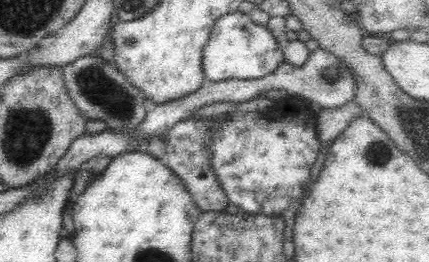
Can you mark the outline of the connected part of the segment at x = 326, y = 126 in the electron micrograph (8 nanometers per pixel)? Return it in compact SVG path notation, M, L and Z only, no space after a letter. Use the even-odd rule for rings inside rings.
M346 103L336 109L321 109L317 114L316 131L321 145L336 139L358 116L364 114L362 107Z

